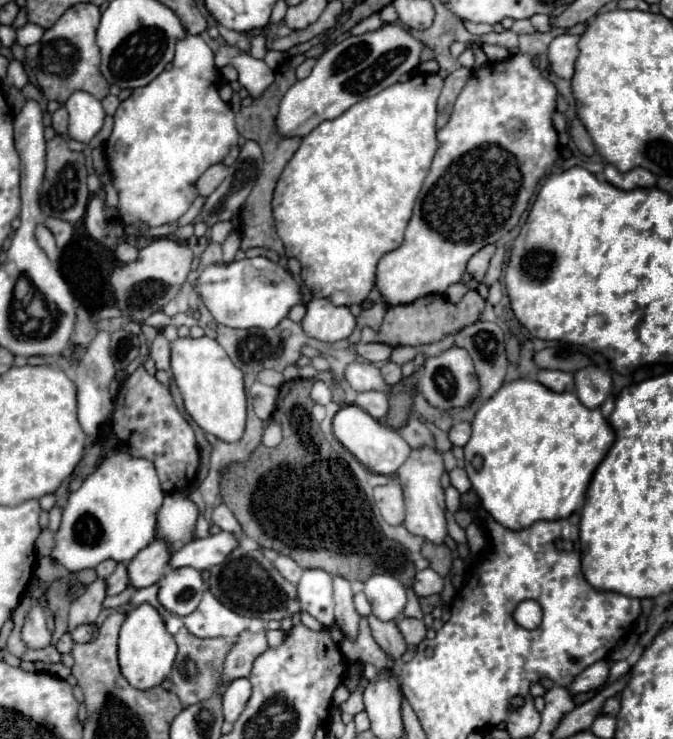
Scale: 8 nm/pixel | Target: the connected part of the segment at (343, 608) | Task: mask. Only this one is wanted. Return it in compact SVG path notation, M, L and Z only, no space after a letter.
M333 577L333 589L335 589L335 623L343 631L345 639L357 639L361 617L353 605L351 585L343 577Z

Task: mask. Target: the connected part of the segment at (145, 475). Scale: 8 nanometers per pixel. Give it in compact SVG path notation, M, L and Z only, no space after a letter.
M115 451L73 491L63 509L63 519L55 531L53 559L67 571L95 569L105 559L131 561L155 539L157 511L163 503L163 489L149 459Z

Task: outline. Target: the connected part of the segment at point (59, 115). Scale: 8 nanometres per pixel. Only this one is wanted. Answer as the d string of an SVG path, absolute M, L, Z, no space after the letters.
M59 107L55 113L53 113L53 129L59 133L59 135L65 135L67 133L67 111L65 107Z

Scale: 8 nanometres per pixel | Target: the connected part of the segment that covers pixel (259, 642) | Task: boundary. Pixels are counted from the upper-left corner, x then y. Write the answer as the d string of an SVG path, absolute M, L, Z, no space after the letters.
M241 633L233 649L225 657L225 667L223 667L223 681L233 681L237 677L249 677L251 673L251 663L267 649L267 639L265 633Z

